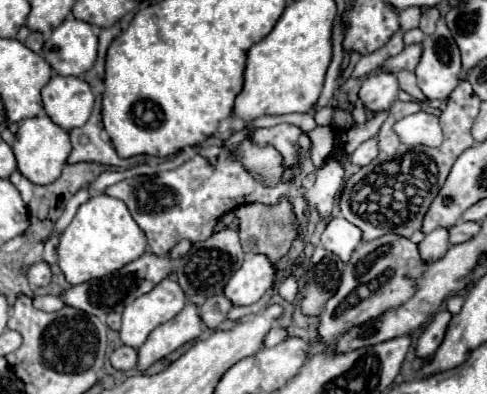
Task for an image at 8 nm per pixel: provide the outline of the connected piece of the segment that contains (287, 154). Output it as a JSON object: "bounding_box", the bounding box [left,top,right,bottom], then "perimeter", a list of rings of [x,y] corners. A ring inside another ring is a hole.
{"bounding_box":[253,123,301,167],"perimeter":[[[279,123],[275,127],[269,129],[257,129],[253,135],[253,141],[257,141],[257,145],[275,145],[277,151],[283,155],[285,165],[291,167],[297,161],[297,139],[301,135],[301,129],[289,123]]]}

